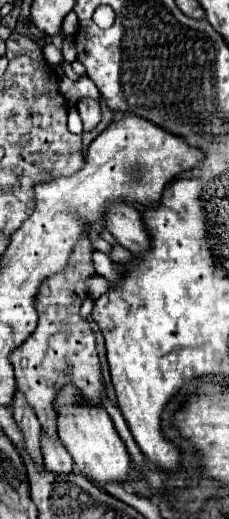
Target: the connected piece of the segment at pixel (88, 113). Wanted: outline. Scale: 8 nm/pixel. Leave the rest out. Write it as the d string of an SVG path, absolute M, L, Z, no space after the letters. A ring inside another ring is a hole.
M81 98L77 104L77 112L83 120L83 132L93 130L99 122L101 122L101 110L99 110L99 102L91 100L91 98Z

